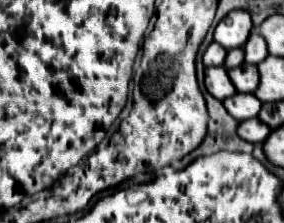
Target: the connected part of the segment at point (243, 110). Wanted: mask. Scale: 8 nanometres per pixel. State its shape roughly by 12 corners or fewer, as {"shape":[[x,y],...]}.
{"shape":[[235,93],[223,105],[237,121],[257,117],[261,101]]}

